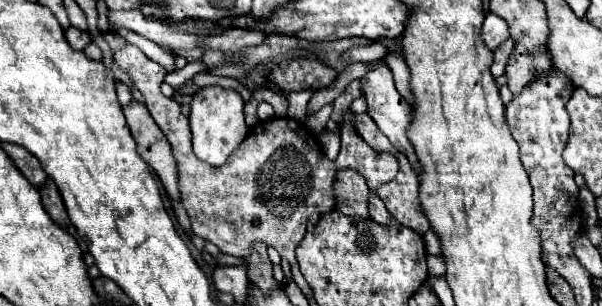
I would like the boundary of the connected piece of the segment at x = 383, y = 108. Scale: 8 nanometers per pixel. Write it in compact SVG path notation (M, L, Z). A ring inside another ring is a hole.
M373 61L371 63L371 71L361 79L361 95L365 97L369 117L389 137L389 141L395 145L395 149L405 153L405 157L409 159L413 169L419 173L419 161L417 161L415 151L413 151L413 147L411 147L411 143L409 143L409 139L405 135L405 131L407 131L407 127L411 123L411 105L407 101L403 101L403 97L399 97L399 91L393 85L391 71L387 69L387 65L383 61Z

